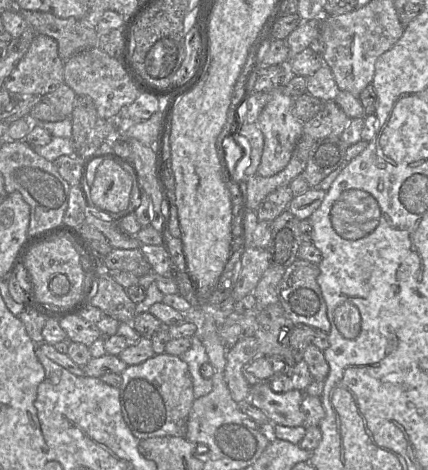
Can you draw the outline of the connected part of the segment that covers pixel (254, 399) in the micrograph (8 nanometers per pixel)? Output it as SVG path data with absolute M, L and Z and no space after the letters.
M255 384L250 391L250 402L260 409L272 424L287 427L304 425L304 413L301 410L303 397L304 392L298 389L276 393L265 384Z

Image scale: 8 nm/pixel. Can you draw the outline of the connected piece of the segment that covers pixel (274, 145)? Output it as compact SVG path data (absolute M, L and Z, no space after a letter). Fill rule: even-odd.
M284 85L282 88L275 88L268 93L270 93L270 99L256 121L264 138L261 161L257 169L257 175L262 177L273 176L287 166L293 150L303 134L303 124L292 114L293 98L284 92Z

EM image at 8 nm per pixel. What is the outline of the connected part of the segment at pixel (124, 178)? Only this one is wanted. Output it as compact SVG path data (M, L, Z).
M110 158L97 167L93 184L90 188L94 208L101 215L113 220L127 215L131 200L132 180L128 172Z

